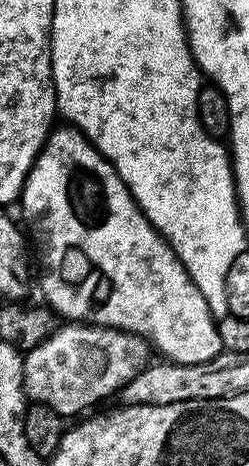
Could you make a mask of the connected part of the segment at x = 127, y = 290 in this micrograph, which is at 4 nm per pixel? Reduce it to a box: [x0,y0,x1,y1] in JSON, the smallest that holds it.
[18,128,222,365]

